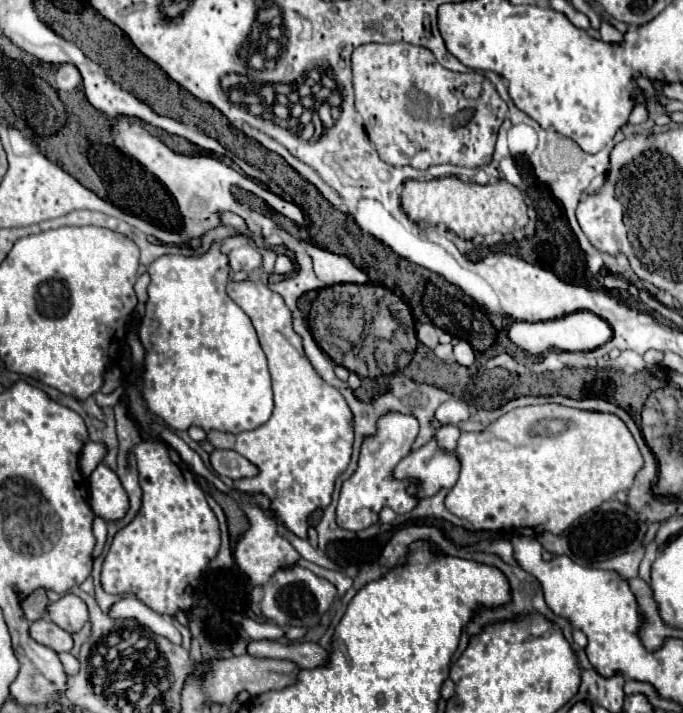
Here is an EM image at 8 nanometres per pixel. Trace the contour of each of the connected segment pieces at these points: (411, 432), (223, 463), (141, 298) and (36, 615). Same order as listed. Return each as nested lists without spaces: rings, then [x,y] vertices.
[[[386,412],[378,418],[376,422],[376,432],[370,436],[364,436],[362,446],[360,446],[360,458],[358,458],[358,468],[356,472],[344,480],[340,488],[340,498],[336,506],[336,522],[344,530],[366,530],[372,524],[376,524],[380,518],[380,510],[384,506],[392,508],[396,514],[406,514],[410,512],[420,498],[410,496],[406,488],[410,484],[420,486],[418,480],[414,478],[394,478],[392,472],[396,464],[412,450],[412,442],[418,436],[418,420],[412,414],[402,414],[402,412]]]
[[[214,450],[210,454],[210,462],[218,476],[228,476],[232,480],[252,478],[258,476],[260,472],[252,462],[248,462],[244,456],[240,456],[234,450]]]
[[[142,274],[142,276],[138,276],[138,280],[136,280],[136,284],[134,284],[134,290],[136,290],[136,296],[138,296],[138,302],[146,302],[146,288],[148,288],[148,284],[150,284],[150,276],[148,274]]]
[[[38,588],[36,592],[32,592],[26,600],[24,600],[24,614],[30,622],[34,620],[40,620],[46,616],[46,608],[48,608],[48,596],[46,596],[46,590]]]

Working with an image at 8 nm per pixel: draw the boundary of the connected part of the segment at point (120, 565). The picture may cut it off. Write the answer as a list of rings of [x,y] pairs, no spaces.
[[[140,442],[134,448],[140,486],[142,486],[142,506],[130,524],[120,528],[112,540],[112,548],[106,554],[102,566],[102,588],[108,594],[136,594],[148,608],[162,616],[176,618],[178,612],[190,612],[196,604],[196,598],[186,598],[190,588],[196,588],[208,564],[218,556],[220,550],[220,528],[212,508],[206,504],[206,496],[196,482],[190,466],[180,458],[180,454],[164,442]]]

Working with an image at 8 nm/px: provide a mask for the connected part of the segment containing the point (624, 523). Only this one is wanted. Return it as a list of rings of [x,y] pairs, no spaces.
[[[608,500],[600,508],[584,514],[562,534],[556,536],[556,534],[544,532],[538,536],[538,540],[552,554],[566,554],[582,566],[594,566],[602,560],[610,560],[618,554],[640,548],[642,540],[646,538],[646,530],[648,530],[646,520],[642,520],[638,512],[632,512],[632,508],[628,508],[628,504],[622,504],[618,500]]]

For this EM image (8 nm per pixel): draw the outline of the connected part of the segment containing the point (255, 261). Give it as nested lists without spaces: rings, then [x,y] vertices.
[[[242,246],[230,252],[232,270],[254,270],[262,266],[262,254],[254,246]]]

